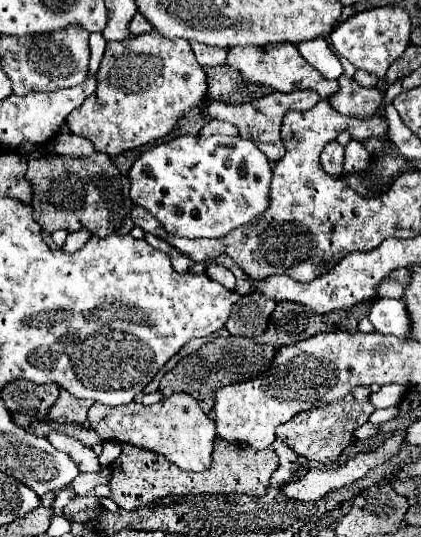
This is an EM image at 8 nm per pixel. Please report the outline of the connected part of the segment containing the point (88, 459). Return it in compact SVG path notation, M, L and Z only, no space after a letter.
M50 433L48 441L56 449L60 449L62 453L66 453L76 463L76 467L78 467L80 473L100 473L102 471L98 455L90 447L82 445L78 439L62 435L62 433Z

